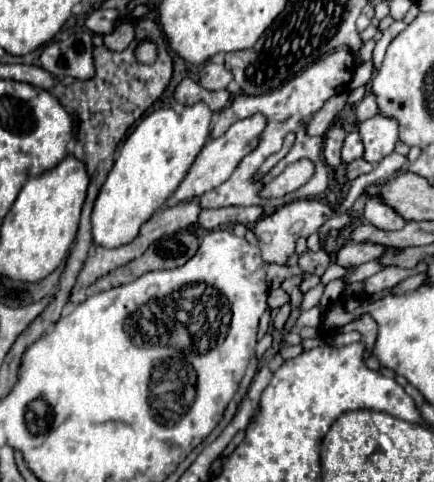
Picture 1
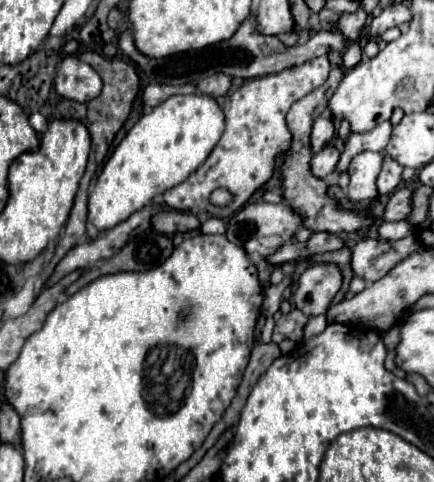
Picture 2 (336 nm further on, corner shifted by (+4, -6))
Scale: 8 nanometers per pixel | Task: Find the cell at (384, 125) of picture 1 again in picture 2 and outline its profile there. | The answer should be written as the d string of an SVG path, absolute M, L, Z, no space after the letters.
M360 152L350 162L350 186L348 186L348 198L352 202L366 202L374 200L378 196L376 180L384 164L382 152Z

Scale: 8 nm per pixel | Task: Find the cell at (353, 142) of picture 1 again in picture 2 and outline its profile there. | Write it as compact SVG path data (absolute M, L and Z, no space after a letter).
M326 146L322 152L312 158L312 172L318 178L330 178L340 160L340 152L334 146Z

